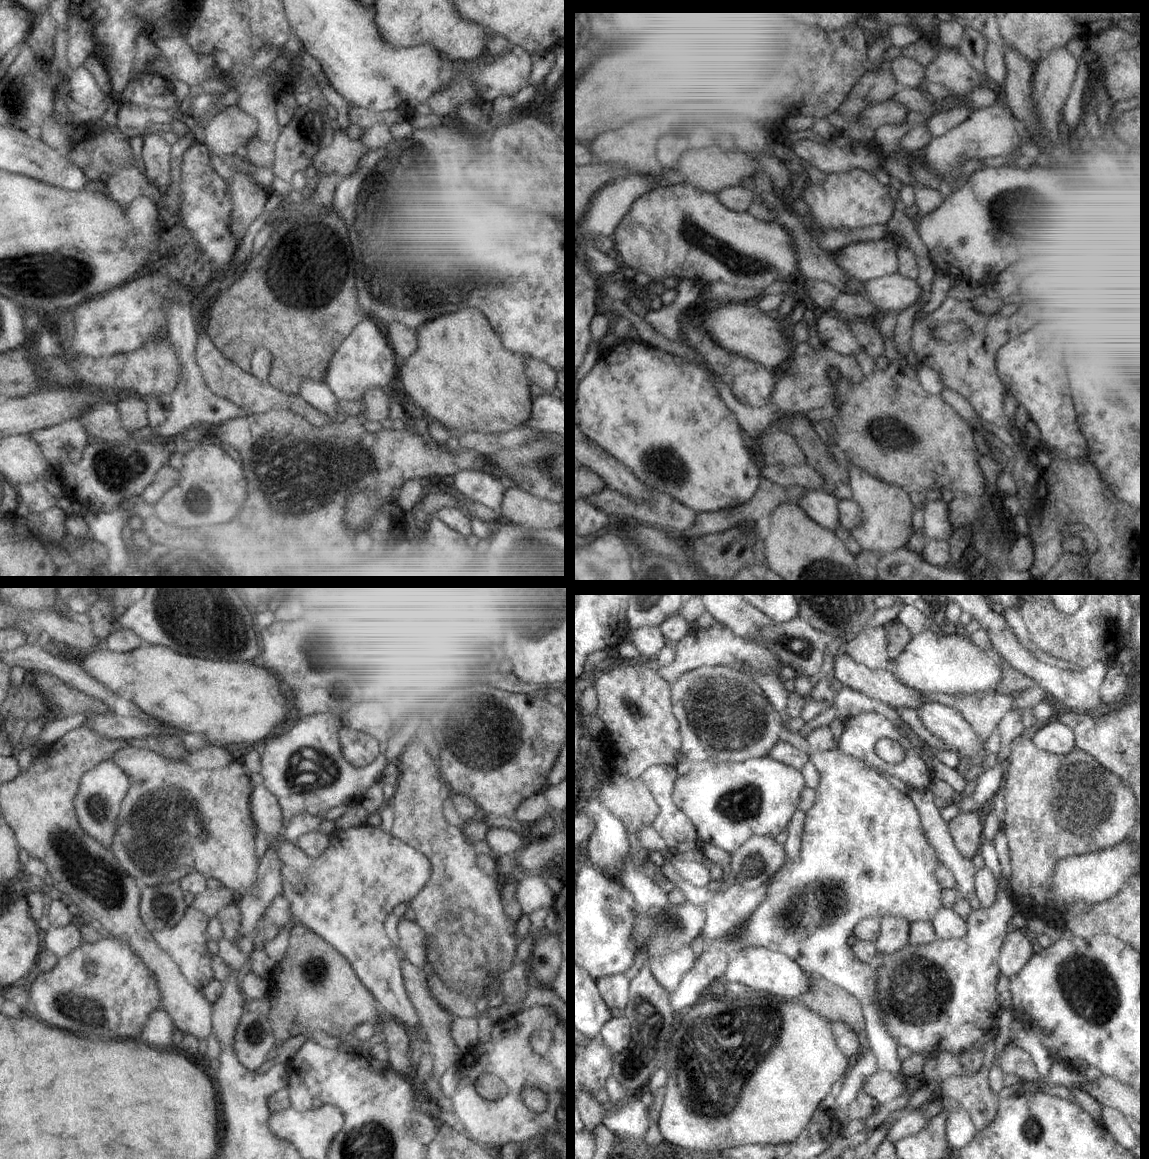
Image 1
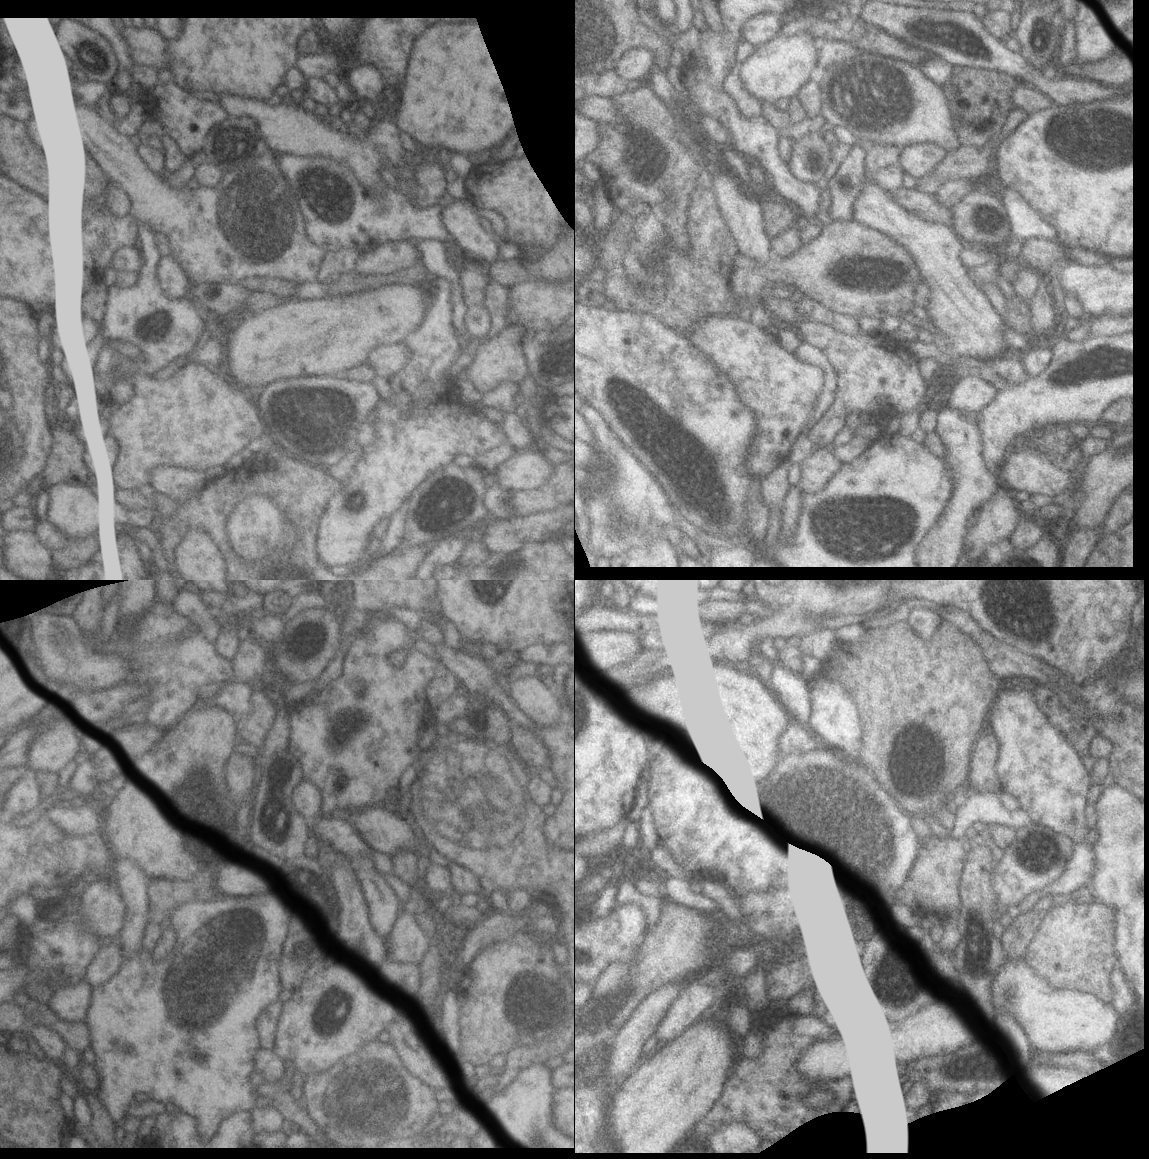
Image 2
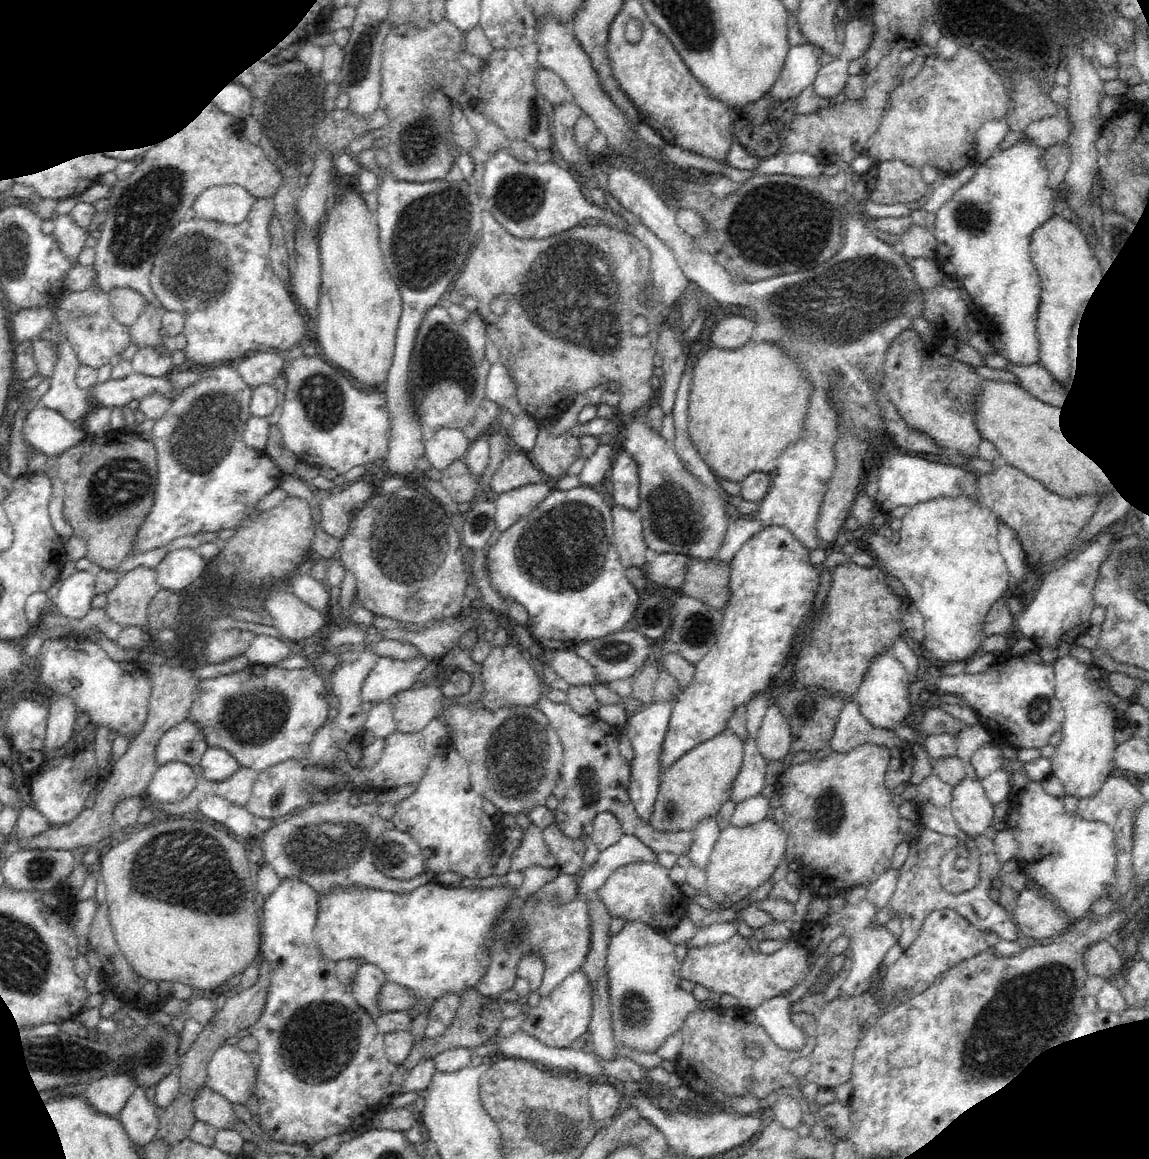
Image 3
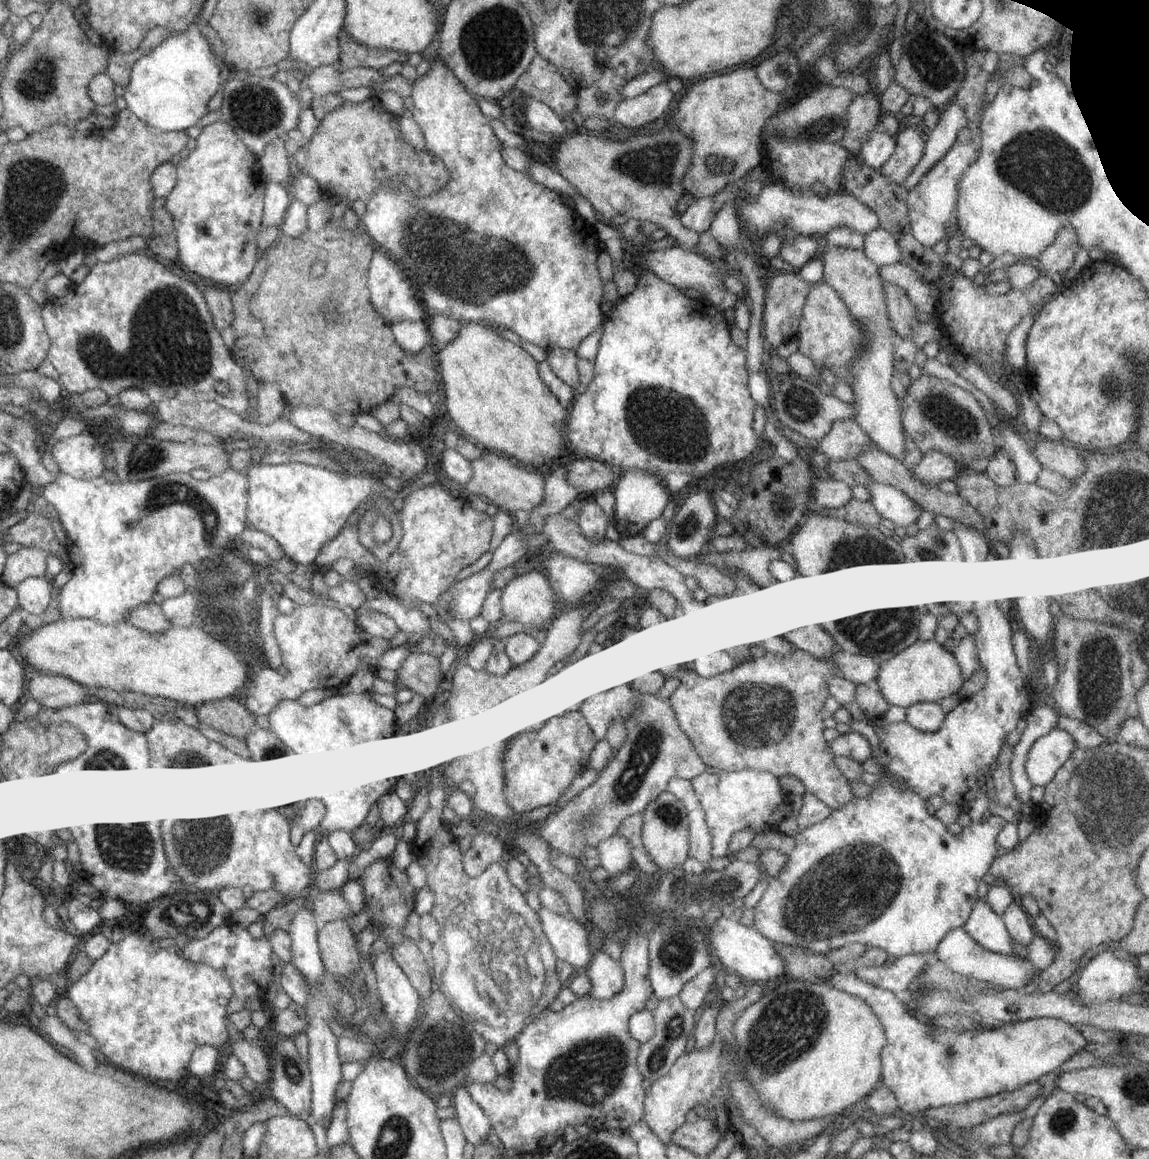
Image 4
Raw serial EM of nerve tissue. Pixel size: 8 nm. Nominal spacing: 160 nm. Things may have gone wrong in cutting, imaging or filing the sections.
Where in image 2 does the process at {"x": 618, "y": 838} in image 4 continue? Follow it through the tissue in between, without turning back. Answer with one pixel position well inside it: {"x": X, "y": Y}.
{"x": 406, "y": 943}

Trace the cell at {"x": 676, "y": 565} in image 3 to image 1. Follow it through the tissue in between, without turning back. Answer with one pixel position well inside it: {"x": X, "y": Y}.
{"x": 582, "y": 518}

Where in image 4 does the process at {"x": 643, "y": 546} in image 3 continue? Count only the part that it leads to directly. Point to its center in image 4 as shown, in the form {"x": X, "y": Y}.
{"x": 500, "y": 482}

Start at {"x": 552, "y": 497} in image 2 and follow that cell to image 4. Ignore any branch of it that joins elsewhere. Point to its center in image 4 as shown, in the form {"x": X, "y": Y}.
{"x": 20, "y": 436}

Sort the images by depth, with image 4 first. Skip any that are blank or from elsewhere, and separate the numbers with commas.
4, 2, 1, 3

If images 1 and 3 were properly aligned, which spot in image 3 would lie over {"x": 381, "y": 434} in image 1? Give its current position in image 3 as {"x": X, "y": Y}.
{"x": 645, "y": 360}

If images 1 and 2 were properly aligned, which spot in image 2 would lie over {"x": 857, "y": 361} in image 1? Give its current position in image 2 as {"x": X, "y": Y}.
{"x": 964, "y": 317}

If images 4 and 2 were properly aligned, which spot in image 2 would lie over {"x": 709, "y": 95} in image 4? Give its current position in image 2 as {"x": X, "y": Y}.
{"x": 618, "y": 1054}

